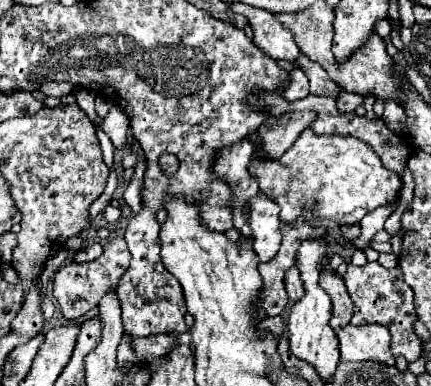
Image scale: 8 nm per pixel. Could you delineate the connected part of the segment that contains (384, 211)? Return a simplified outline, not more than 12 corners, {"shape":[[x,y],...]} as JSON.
{"shape":[[399,198],[391,206],[379,206],[363,216],[357,248],[369,246],[383,230],[385,220],[395,212]]}

